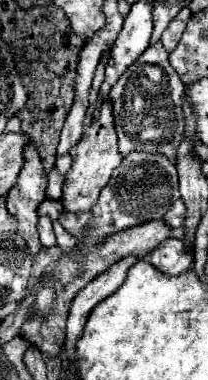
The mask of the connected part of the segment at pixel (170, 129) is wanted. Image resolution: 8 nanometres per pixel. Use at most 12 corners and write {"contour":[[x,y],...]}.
{"contour":[[153,43],[111,87],[119,153],[175,161],[185,85]]}

